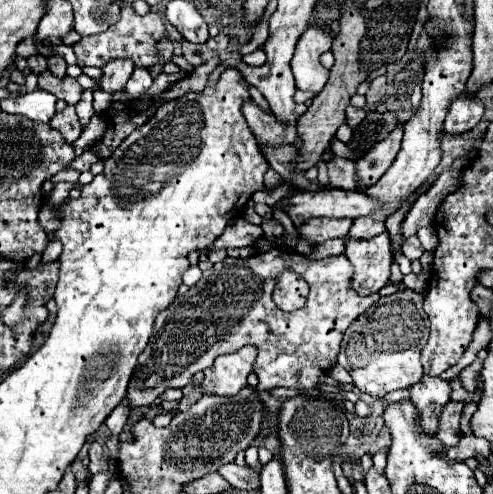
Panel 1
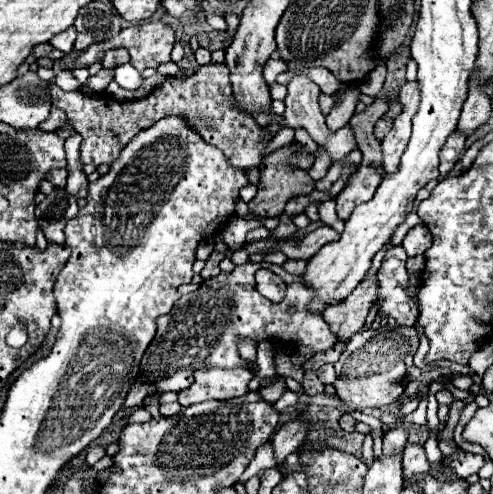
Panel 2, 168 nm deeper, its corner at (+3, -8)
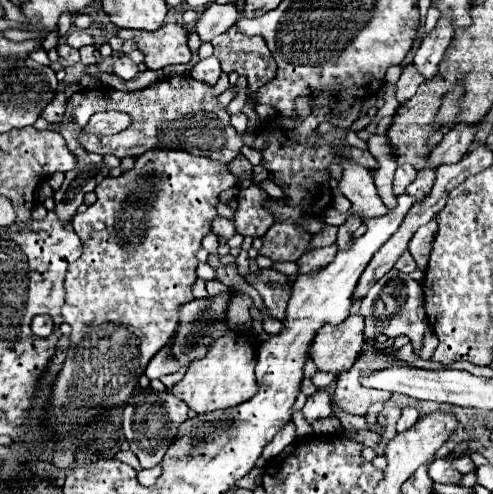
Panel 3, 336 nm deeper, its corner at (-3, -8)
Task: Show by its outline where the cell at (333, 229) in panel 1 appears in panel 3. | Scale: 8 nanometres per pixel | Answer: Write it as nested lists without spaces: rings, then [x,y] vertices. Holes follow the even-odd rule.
[[[332,244],[328,248],[314,248],[314,250],[306,252],[298,260],[298,274],[302,274],[302,272],[314,272],[314,268],[322,268],[322,264],[330,264],[330,260],[334,260],[336,252],[338,252],[336,244]]]

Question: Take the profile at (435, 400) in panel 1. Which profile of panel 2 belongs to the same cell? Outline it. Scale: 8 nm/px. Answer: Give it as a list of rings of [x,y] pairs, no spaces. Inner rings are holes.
[[[408,442],[402,454],[402,466],[404,466],[404,478],[420,476],[428,470],[428,460],[424,454],[422,442]]]

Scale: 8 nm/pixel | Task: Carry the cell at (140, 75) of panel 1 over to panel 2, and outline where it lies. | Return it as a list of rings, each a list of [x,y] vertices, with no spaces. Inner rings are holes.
[[[122,64],[122,66],[116,68],[114,80],[116,80],[122,88],[126,88],[126,90],[138,90],[144,78],[142,78],[142,74],[140,74],[136,68],[132,68],[132,64]]]

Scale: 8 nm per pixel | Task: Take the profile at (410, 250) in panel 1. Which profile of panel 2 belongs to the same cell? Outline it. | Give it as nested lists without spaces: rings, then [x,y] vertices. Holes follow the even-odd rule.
[[[424,224],[414,226],[414,228],[406,234],[406,238],[404,238],[404,242],[402,242],[402,246],[404,246],[404,250],[406,250],[408,256],[424,254],[424,252],[430,248],[430,244],[432,244],[432,234],[428,232],[428,228],[426,228]]]

